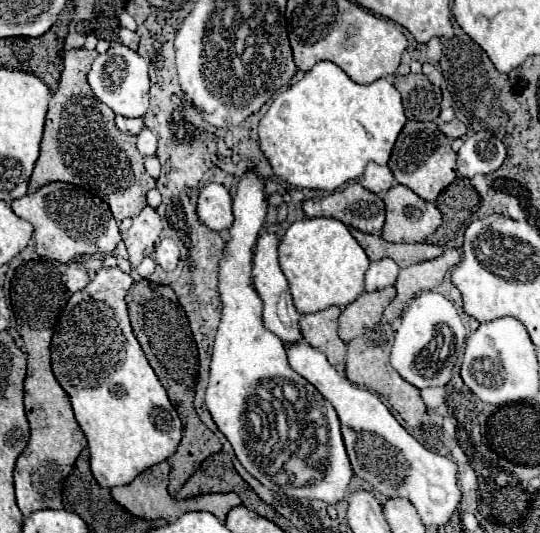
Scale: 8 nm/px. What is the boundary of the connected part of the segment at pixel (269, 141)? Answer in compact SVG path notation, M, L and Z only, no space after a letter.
M319 61L311 71L305 73L303 79L273 99L269 111L259 121L259 143L263 153L269 157L277 177L285 179L293 187L333 191L347 181L361 177L369 161L387 165L395 139L405 123L407 117L403 111L401 95L389 79L381 77L369 85L361 85L355 83L335 63Z

